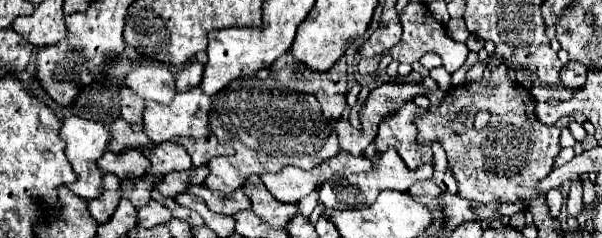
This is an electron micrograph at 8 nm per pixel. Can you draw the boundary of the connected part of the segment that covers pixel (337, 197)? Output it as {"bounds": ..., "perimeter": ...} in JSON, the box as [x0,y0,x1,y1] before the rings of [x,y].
{"bounds":[319,150,419,210],"perimeter":[[[387,150],[387,152],[381,154],[379,162],[373,166],[373,170],[369,174],[357,176],[357,180],[353,180],[351,186],[331,186],[329,190],[321,188],[319,194],[321,194],[321,204],[325,208],[333,208],[333,210],[337,210],[337,208],[339,210],[347,210],[347,208],[355,208],[357,210],[359,208],[359,210],[363,210],[363,208],[369,208],[377,200],[377,196],[379,196],[381,190],[407,192],[409,186],[413,182],[417,182],[417,180],[419,180],[417,178],[417,170],[409,170],[395,150]]]}

